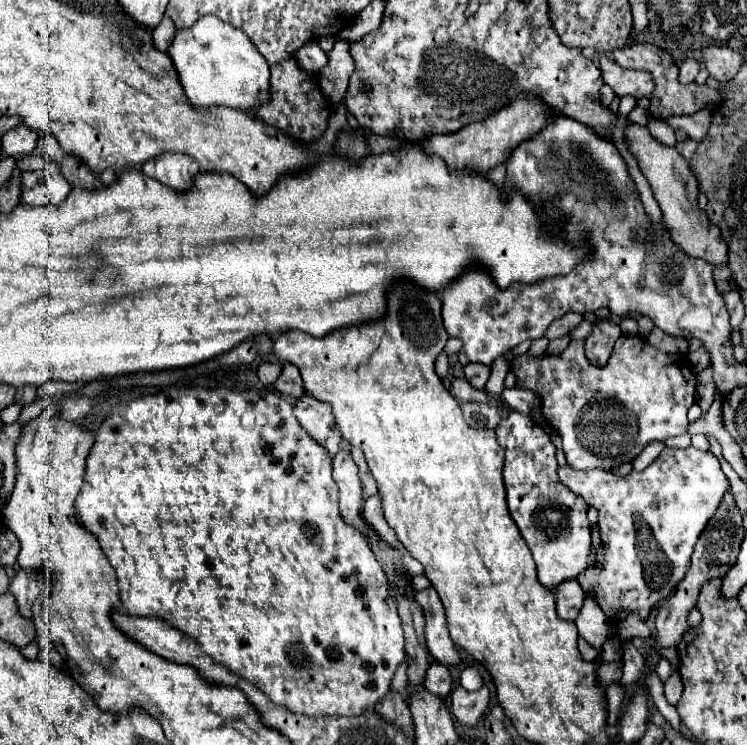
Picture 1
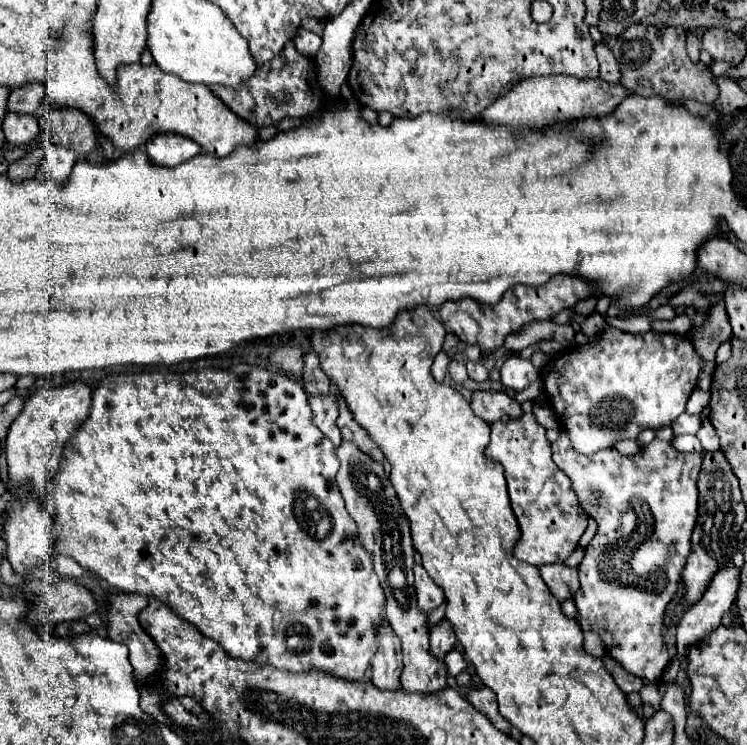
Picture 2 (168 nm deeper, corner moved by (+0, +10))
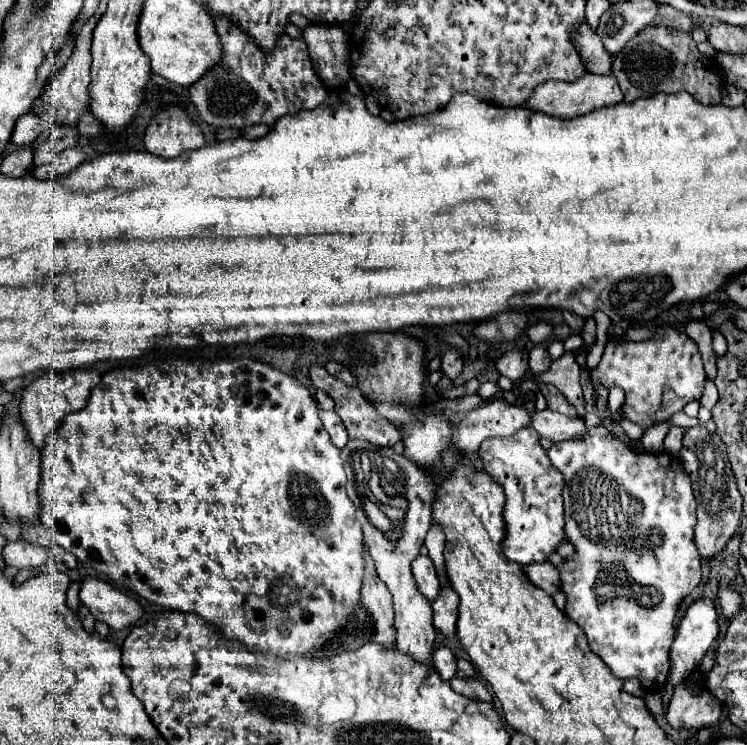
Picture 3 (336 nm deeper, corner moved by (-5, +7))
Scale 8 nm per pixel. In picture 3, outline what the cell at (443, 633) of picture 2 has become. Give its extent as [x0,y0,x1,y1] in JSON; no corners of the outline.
[432,585,458,635]

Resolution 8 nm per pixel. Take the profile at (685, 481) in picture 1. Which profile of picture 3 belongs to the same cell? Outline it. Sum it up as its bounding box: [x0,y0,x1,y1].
[546,427,702,691]

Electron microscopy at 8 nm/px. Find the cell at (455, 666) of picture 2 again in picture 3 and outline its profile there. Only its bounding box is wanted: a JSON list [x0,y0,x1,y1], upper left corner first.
[432,645,456,681]

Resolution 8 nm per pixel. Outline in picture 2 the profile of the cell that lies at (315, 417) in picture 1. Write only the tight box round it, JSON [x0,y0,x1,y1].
[309,394,341,444]

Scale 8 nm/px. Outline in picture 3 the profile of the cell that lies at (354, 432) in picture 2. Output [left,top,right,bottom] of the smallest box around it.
[310,365,402,447]

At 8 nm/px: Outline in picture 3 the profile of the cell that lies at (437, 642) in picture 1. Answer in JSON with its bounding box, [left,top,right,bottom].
[412,555,440,601]

